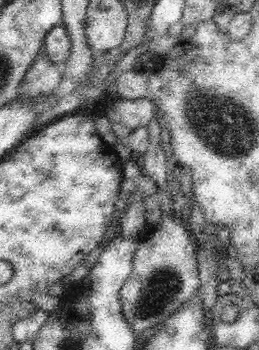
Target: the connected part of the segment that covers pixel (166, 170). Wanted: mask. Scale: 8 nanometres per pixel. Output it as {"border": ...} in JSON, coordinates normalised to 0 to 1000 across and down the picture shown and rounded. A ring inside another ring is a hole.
{"border":[[[602,334],[575,351],[571,369],[571,423],[552,443],[548,500],[575,511],[591,511],[610,534],[637,540],[637,517],[656,509],[660,486],[629,417],[622,417],[622,357]]]}

